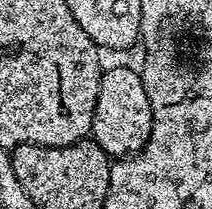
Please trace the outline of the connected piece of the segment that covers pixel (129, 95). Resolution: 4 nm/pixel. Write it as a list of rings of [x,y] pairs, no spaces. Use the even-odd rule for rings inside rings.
[[[113,66],[104,71],[99,84],[99,96],[95,100],[95,116],[93,117],[93,129],[91,131],[92,141],[103,148],[103,152],[114,159],[123,158],[137,154],[147,144],[151,136],[151,100],[147,100],[147,92],[143,89],[143,80],[136,69],[129,66]]]

